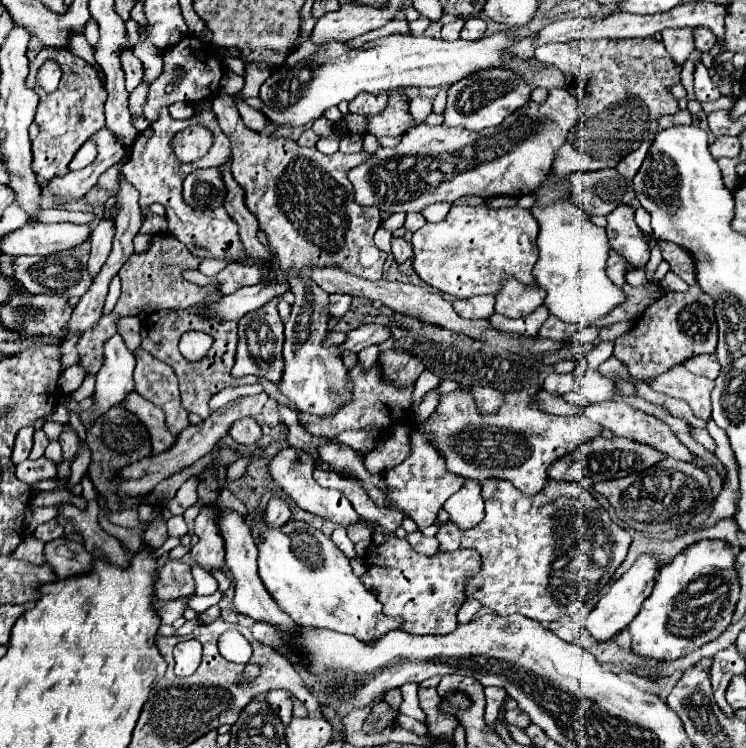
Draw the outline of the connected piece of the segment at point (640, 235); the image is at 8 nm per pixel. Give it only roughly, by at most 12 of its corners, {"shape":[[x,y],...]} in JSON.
{"shape":[[634,207],[608,215],[610,247],[642,269],[650,235],[634,221]]}

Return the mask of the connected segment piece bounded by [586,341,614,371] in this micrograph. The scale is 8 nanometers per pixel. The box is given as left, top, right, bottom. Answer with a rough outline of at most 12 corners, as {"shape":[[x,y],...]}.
{"shape":[[614,341],[600,342],[586,357],[588,369],[613,355]]}

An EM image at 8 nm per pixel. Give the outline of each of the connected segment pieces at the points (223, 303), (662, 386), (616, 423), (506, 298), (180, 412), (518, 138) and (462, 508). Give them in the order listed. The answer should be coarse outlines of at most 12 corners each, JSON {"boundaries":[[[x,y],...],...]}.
{"boundaries":[[[284,279],[274,285],[240,287],[220,295],[208,309],[238,321],[248,311],[262,307],[290,285]],[[682,365],[654,377],[658,393],[684,399],[700,419],[710,417],[714,381]],[[624,401],[590,403],[582,413],[610,429],[694,461],[672,429]],[[508,279],[496,311],[518,319],[538,309],[544,291]],[[136,349],[134,391],[160,405],[168,431],[180,435],[188,413],[176,373]],[[566,89],[498,127],[412,127],[348,173],[356,203],[422,213],[528,195],[584,109]],[[478,481],[464,485],[444,503],[460,529],[484,517]]]}

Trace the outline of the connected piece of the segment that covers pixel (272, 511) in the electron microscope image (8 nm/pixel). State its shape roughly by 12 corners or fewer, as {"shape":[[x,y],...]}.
{"shape":[[272,497],[266,507],[266,521],[282,525],[292,517],[282,497]]}

